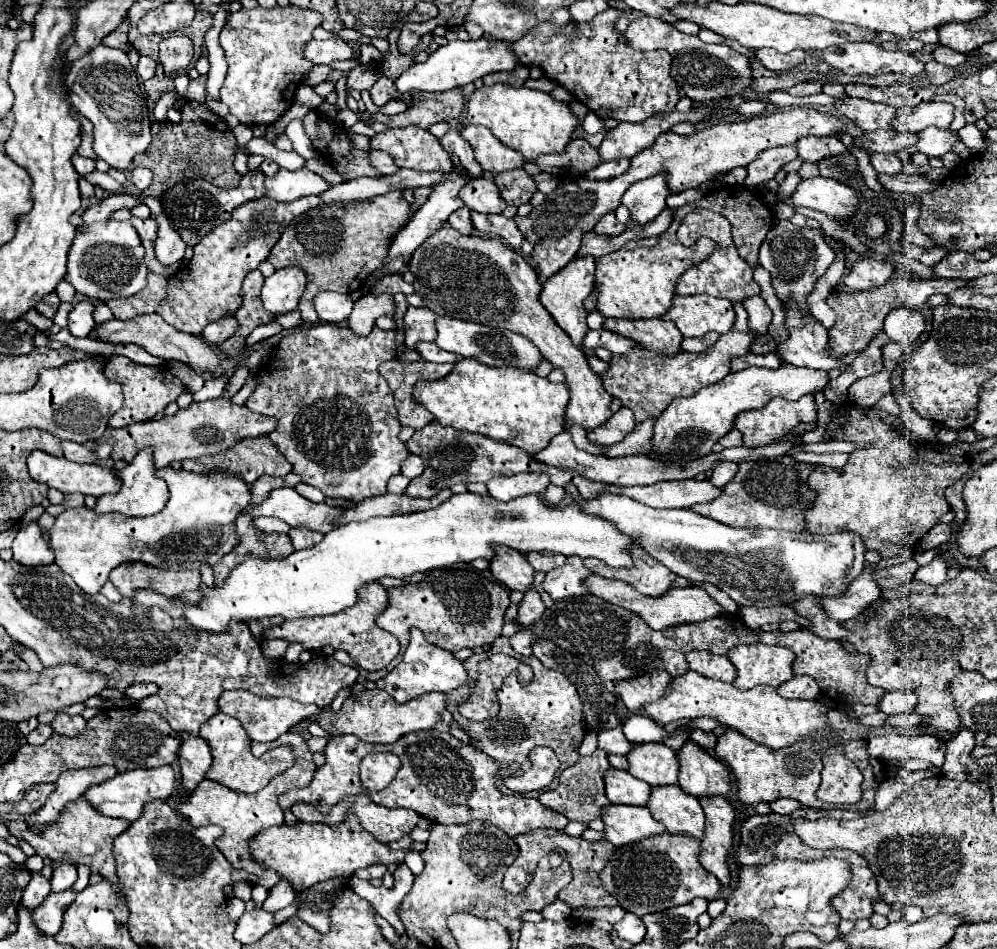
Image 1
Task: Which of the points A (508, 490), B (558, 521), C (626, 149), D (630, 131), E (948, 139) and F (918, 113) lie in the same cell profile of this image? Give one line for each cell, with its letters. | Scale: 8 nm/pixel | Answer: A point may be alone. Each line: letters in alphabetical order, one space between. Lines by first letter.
A
B
C D
E
F

